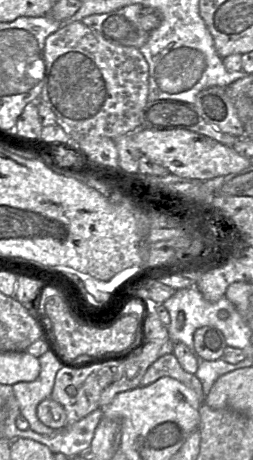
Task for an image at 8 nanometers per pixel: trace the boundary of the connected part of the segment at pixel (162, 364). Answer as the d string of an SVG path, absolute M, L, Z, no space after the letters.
M173 353L163 355L157 359L145 372L140 386L150 385L162 377L171 377L180 381L192 389L201 402L204 403L205 394L201 381L195 374L186 372Z

